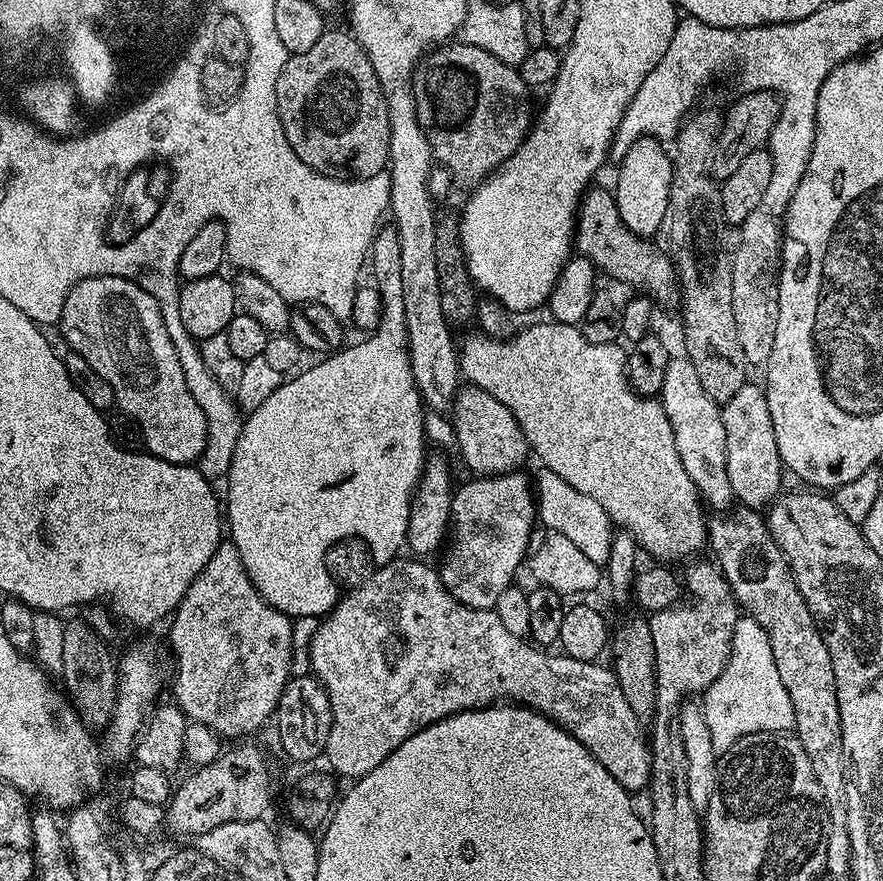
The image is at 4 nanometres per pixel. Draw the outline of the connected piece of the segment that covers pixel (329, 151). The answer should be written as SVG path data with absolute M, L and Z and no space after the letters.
M326 30L310 50L297 56L289 55L286 66L278 74L278 118L286 134L286 142L314 170L339 174L344 178L376 178L385 171L390 150L390 122L384 91L370 66L370 58L351 31Z

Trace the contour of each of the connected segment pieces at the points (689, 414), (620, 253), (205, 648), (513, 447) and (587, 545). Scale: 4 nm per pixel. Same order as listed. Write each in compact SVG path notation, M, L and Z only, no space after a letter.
M671 359L666 366L665 381L662 382L661 390L658 399L663 404L666 410L666 418L670 418L670 430L674 430L674 446L678 446L678 458L682 458L682 470L686 470L686 474L690 474L690 482L694 482L696 491L699 492L701 501L705 505L716 510L728 510L733 507L734 497L730 490L730 477L726 475L726 426L722 426L722 414L720 413L721 405L714 402L714 398L710 398L710 394L706 394L706 390L702 390L702 381L698 378L698 370L694 370L694 366L688 359L675 360Z
M593 187L586 192L578 208L574 229L574 246L577 253L610 276L609 279L627 285L648 295L653 301L668 306L679 299L679 283L670 286L668 294L660 294L650 288L650 276L676 276L671 257L654 244L651 239L636 234L622 220L618 212L615 195L608 189Z
M221 542L213 557L197 575L185 592L180 604L171 613L172 629L168 632L168 644L176 659L176 673L172 676L172 696L177 708L191 722L210 726L217 736L248 738L264 723L273 719L283 688L293 675L291 630L293 621L286 614L274 610L258 594L254 582L238 558L238 550L230 542Z
M472 385L463 387L453 404L452 423L458 438L459 453L463 453L467 466L476 471L473 473L477 477L501 476L525 467L524 459L530 456L530 449L522 426L518 426L514 414L510 414L498 398L486 394L486 390Z
M540 470L536 480L534 476L534 503L536 516L548 532L557 532L562 534L562 538L574 542L574 546L578 546L578 550L582 550L582 554L586 554L586 558L590 558L594 566L607 565L610 558L607 545L612 541L614 525L606 510L602 510L602 506L598 506L594 498L574 490L574 486L570 486L570 482L563 478L558 478L558 474Z

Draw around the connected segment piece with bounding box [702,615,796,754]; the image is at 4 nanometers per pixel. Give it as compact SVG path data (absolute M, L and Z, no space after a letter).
M741 615L736 621L726 666L703 693L702 699L706 726L710 726L710 738L720 754L727 752L728 747L743 736L759 732L791 733L796 726L790 694L786 694L786 686L782 686L778 666L774 666L770 638L766 638L766 630L762 630L751 616Z

